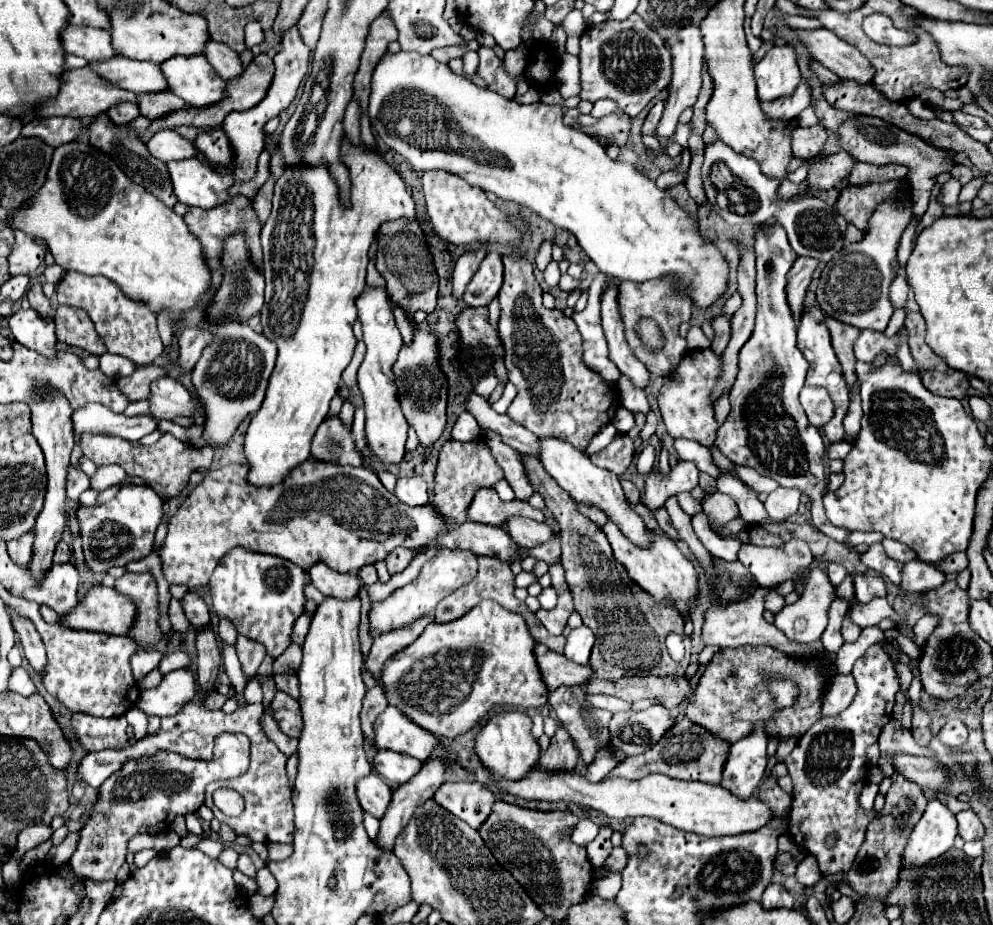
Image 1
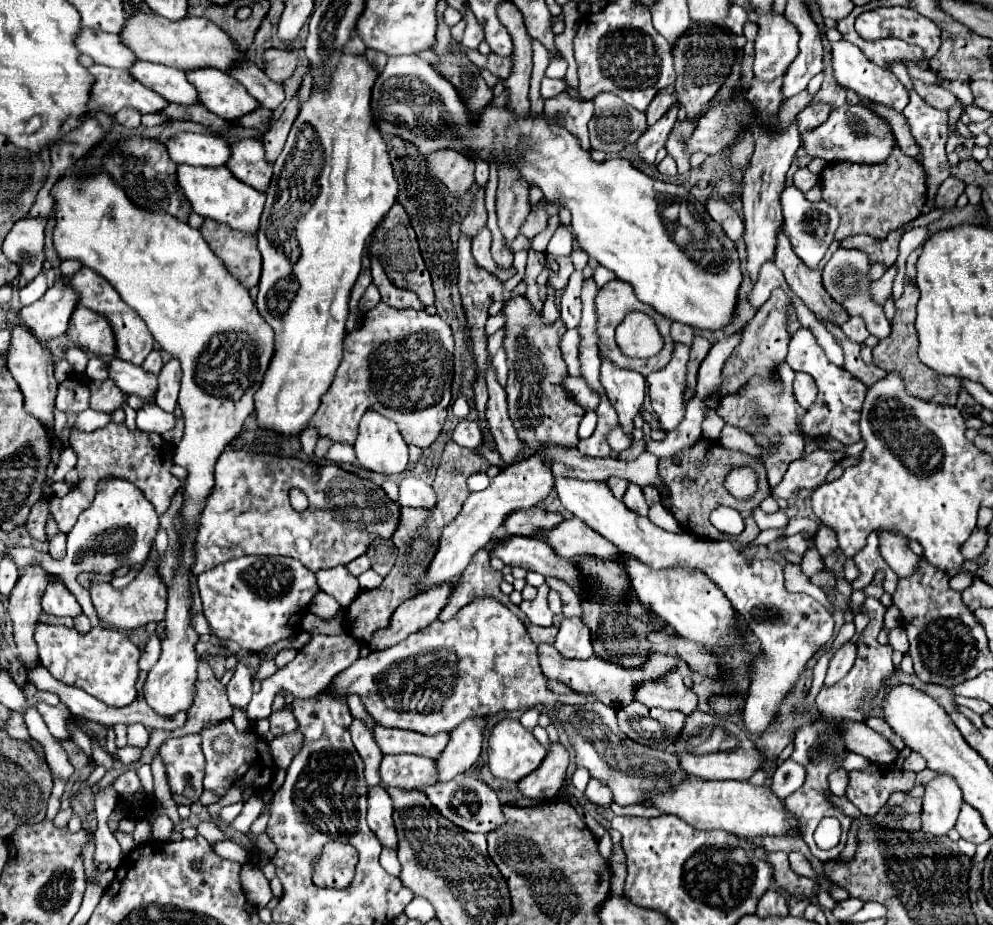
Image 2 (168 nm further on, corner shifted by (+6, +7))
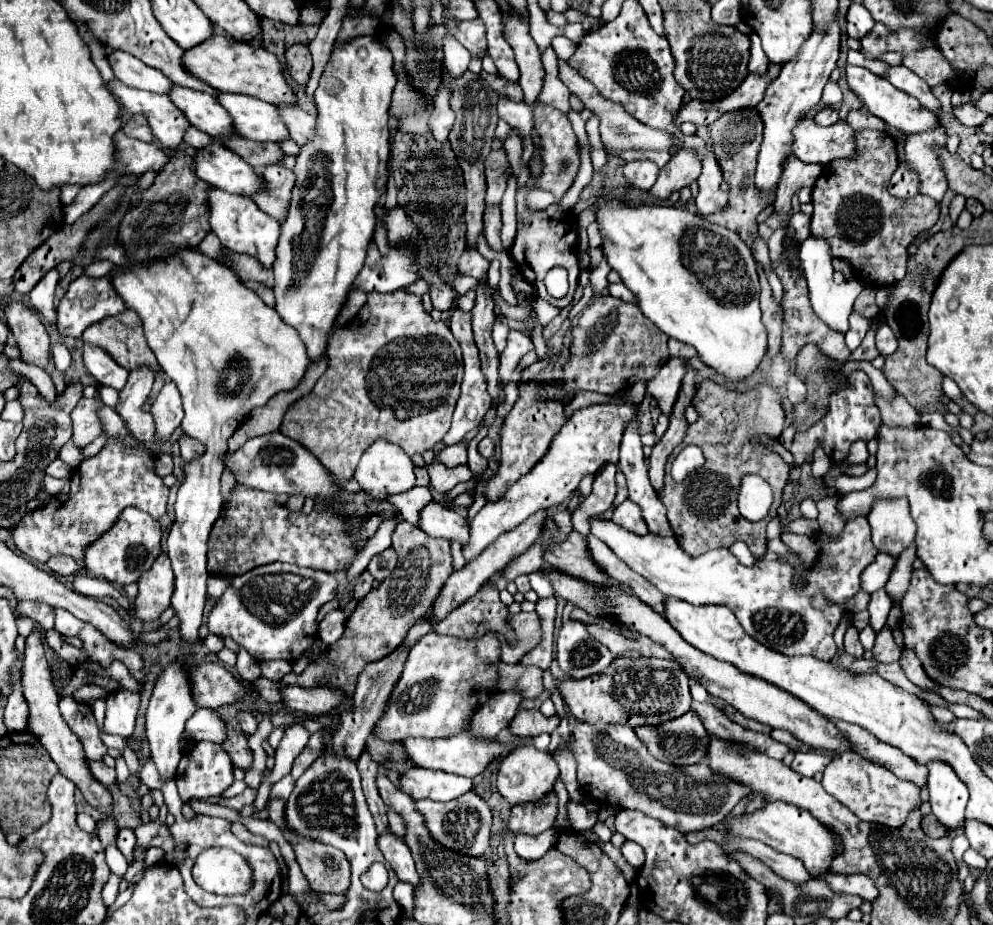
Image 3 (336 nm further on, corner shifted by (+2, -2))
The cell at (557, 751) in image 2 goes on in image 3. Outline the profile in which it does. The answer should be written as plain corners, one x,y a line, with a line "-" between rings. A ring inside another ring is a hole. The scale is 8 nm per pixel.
550,793
542,805
518,805
512,809
512,815
508,819
508,831
512,835
526,833
526,835
538,835
546,829
554,827
554,819
558,813
558,797
556,793

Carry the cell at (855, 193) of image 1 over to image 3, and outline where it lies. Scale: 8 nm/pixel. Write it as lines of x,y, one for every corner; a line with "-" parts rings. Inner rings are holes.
864,129
854,135
854,141
856,141
856,155
848,159
834,159
830,165
826,165
812,189
812,205
814,205
812,235
826,239
832,257
848,261
856,277
866,287
888,287
904,277
908,247
916,241
920,233
928,231
938,221
940,207
932,197
926,195
900,199
888,193
890,177
898,167
896,141
888,133

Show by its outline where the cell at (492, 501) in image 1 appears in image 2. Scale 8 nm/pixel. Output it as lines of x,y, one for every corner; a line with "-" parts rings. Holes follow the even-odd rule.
540,506
532,508
522,508
514,510
512,514
506,516
502,528
506,534
516,534
516,536
534,536
538,528
552,528
554,524
560,524
564,518
554,512
546,512

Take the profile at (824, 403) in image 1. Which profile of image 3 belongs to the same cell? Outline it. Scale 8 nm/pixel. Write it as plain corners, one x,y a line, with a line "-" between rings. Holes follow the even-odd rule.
790,375
788,377
786,391
788,391
790,403
798,403
798,401
802,401
802,397
806,397
806,385
796,375

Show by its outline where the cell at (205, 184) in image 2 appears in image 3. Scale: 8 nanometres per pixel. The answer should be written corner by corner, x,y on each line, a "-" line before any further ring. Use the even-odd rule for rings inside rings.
210,189
208,191
210,201
210,225
212,231
218,235
222,245
234,253
250,255
256,261
260,261
266,269
272,269
276,259
276,245
280,239
280,225
270,215
262,213
258,205
252,199
230,195
222,189

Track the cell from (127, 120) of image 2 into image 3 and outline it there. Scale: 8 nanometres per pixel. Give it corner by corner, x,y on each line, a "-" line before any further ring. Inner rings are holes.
132,115
128,119
128,123
124,125
124,133
128,137
134,137
134,139
140,139
140,141
146,141
146,143
150,143
154,139
152,129
150,129
146,117
142,117
142,115

